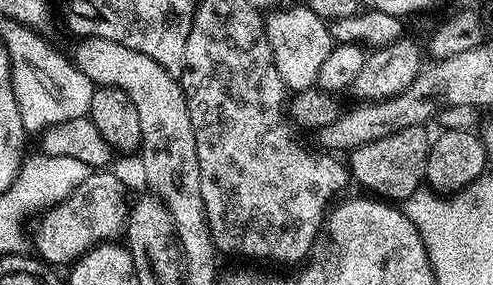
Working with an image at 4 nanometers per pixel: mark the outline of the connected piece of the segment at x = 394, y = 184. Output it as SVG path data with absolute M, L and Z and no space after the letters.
M423 124L406 127L396 134L386 135L385 138L367 146L368 157L356 157L350 161L350 173L365 185L369 194L392 203L403 203L410 194L425 184L426 159L430 133Z

